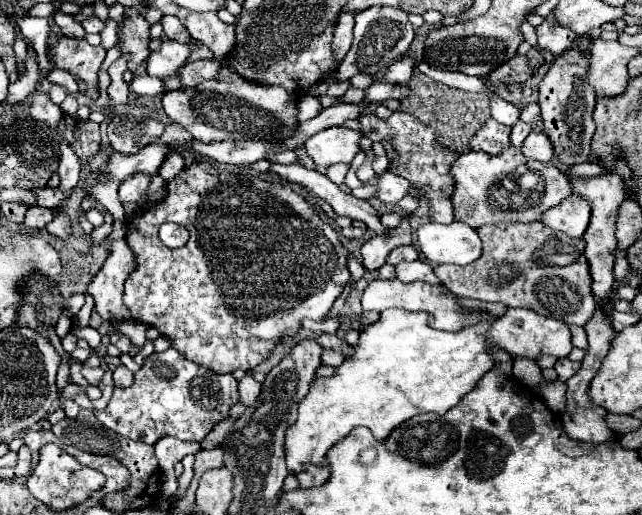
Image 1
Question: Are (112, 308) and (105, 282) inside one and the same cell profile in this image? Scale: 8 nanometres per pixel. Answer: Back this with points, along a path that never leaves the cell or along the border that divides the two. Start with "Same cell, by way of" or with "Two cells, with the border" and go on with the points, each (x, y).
Same cell, by way of (115, 295)

